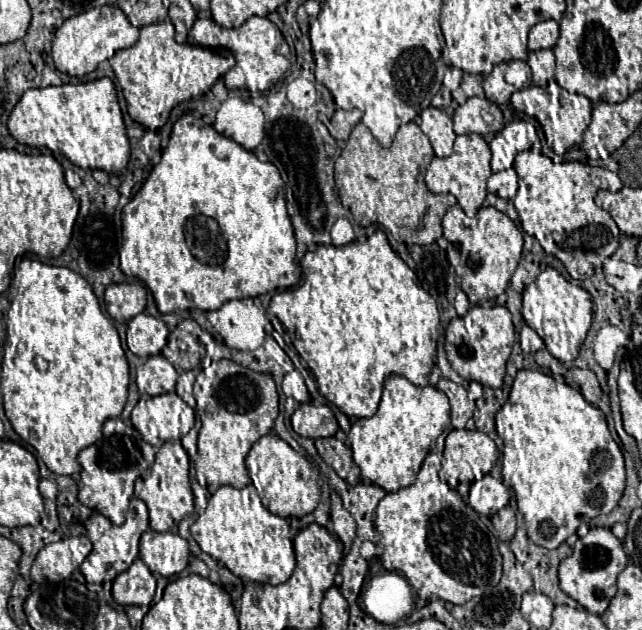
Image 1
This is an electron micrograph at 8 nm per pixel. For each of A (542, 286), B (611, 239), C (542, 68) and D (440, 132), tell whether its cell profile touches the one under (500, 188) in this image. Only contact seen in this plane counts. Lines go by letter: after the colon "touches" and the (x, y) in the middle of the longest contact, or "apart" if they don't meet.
A: apart
B: touches (517, 183)
C: apart
D: apart

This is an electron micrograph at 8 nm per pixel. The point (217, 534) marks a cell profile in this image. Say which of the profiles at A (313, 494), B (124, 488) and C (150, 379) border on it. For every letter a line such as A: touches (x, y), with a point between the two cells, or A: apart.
A: touches (264, 505)
B: apart
C: apart

